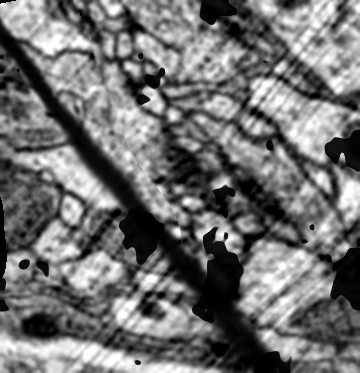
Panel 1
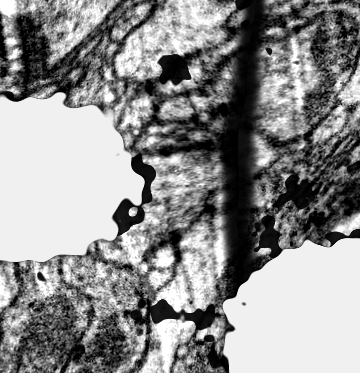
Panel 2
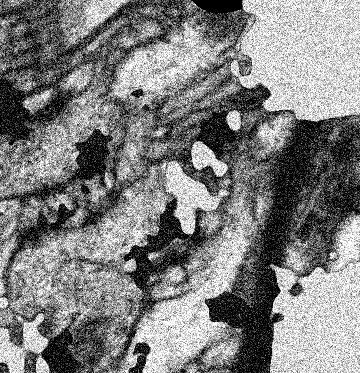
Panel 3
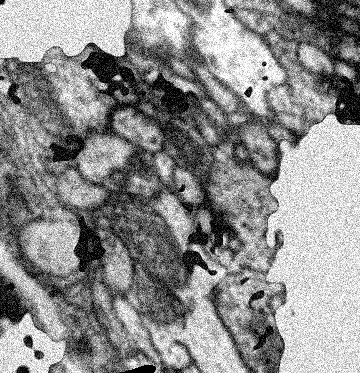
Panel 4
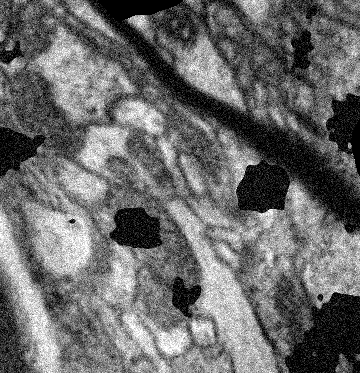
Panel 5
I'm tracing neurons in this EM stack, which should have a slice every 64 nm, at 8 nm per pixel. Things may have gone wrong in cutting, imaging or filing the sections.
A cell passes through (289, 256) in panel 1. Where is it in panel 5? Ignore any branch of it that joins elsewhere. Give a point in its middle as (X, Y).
(57, 93)

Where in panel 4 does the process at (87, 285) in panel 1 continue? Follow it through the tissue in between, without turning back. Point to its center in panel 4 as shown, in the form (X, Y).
(129, 318)

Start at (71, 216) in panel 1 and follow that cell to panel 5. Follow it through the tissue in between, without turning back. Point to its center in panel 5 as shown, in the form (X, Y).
(202, 334)

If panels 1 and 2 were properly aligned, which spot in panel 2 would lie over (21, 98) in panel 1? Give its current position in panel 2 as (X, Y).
(90, 357)

